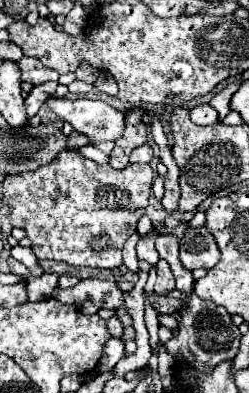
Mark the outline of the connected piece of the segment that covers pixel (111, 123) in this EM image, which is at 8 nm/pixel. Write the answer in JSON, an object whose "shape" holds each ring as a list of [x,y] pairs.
{"shape":[[[51,97],[47,105],[91,141],[117,141],[123,135],[125,115],[105,101]]]}

